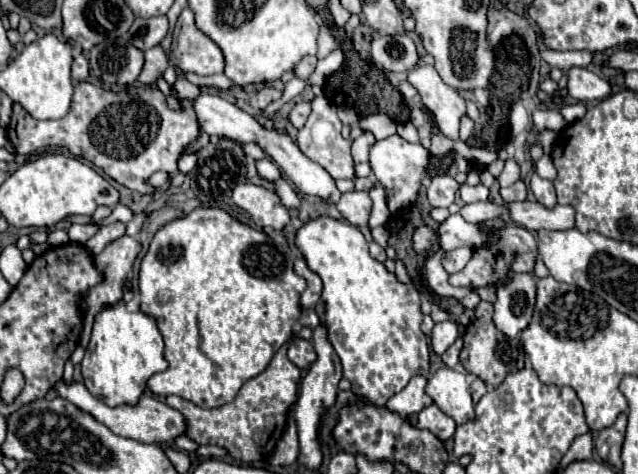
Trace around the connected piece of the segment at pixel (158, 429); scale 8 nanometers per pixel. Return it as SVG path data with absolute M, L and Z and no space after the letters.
M59 381L55 385L59 397L63 399L69 399L71 403L75 403L79 409L87 411L89 415L93 415L97 421L101 421L103 425L107 425L113 433L121 435L121 437L129 437L129 439L135 439L135 441L141 441L141 443L167 443L171 445L177 437L185 435L187 433L187 419L183 413L175 411L173 407L167 407L165 403L149 397L149 395L143 395L141 401L131 407L131 405L123 405L123 407L107 407L105 403L97 401L87 389L83 383L65 383L65 381Z

